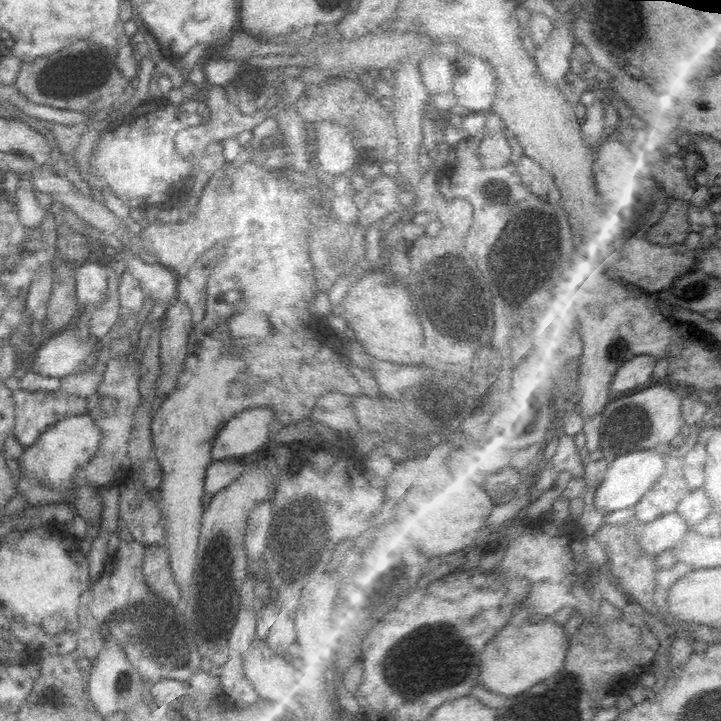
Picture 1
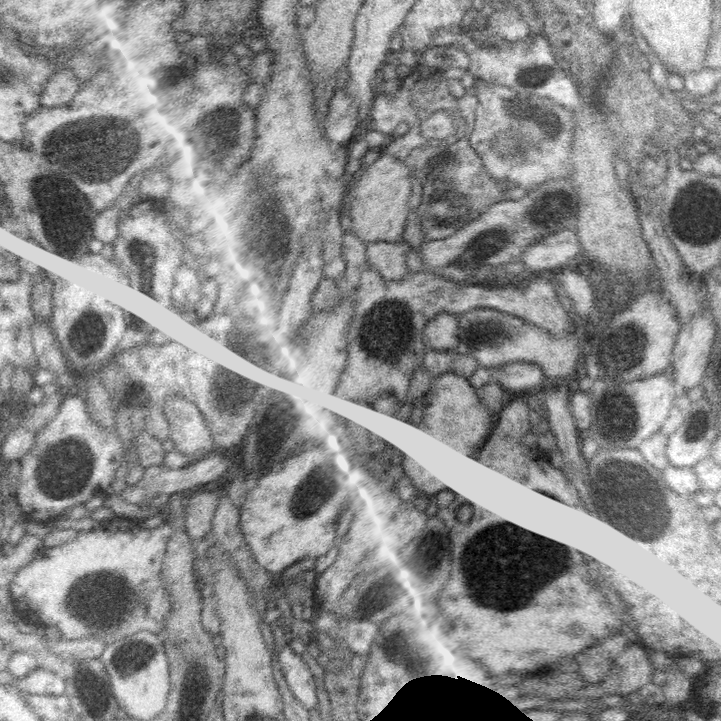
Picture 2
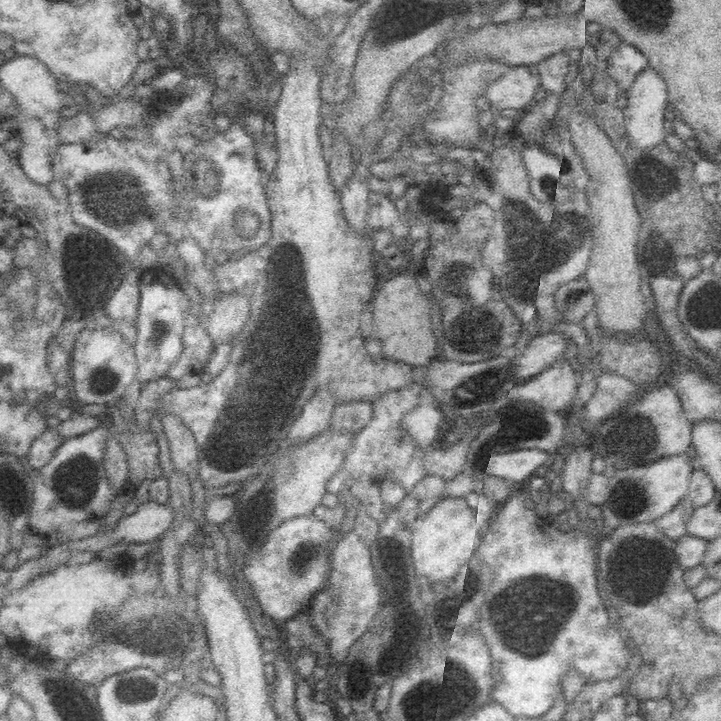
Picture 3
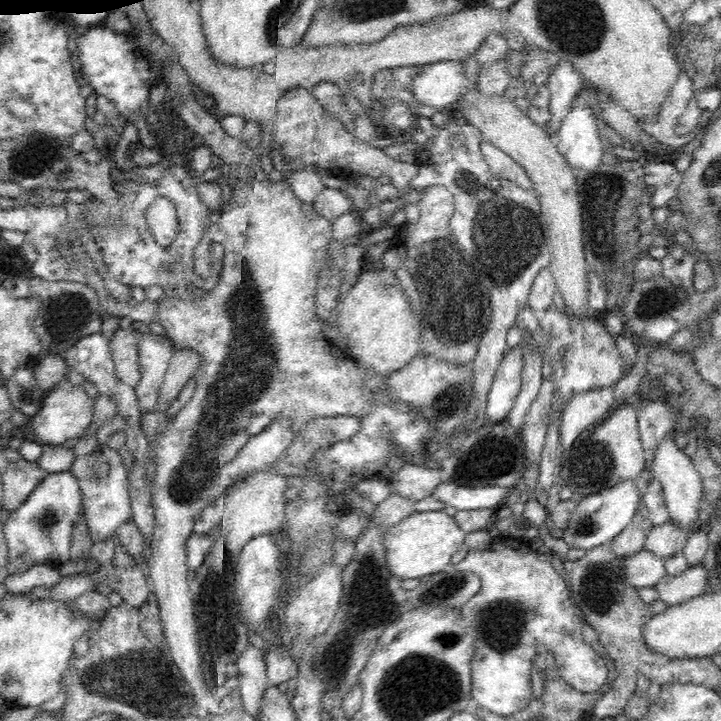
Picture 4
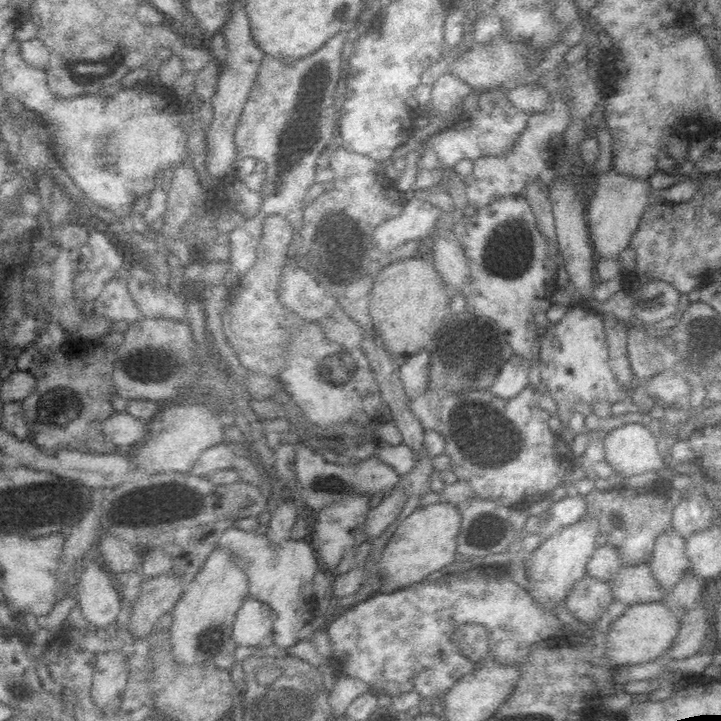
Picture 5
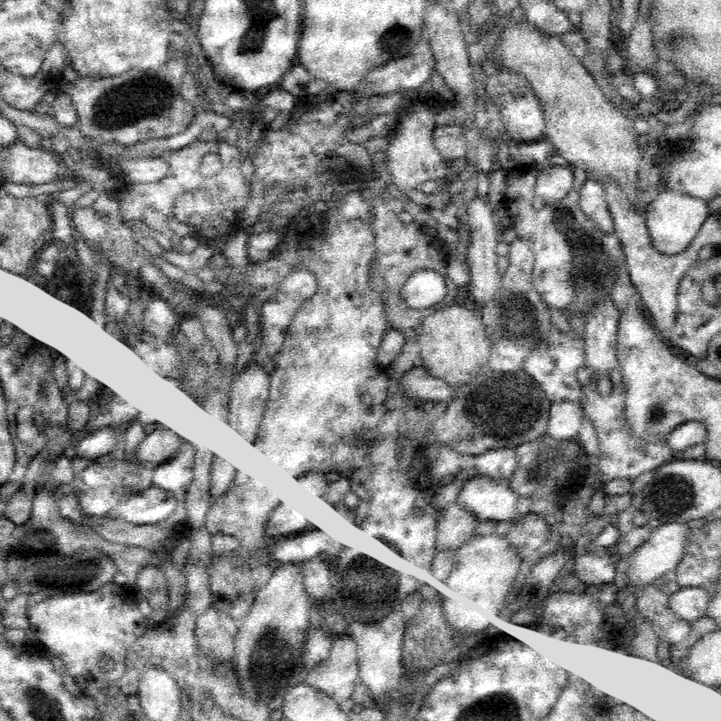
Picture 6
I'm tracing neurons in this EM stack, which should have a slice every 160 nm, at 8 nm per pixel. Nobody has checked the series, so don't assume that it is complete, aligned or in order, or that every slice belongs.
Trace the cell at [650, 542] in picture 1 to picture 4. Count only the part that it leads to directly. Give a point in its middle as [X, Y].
[643, 569]

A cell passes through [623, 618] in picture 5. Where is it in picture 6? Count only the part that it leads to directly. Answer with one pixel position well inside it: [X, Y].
[720, 656]

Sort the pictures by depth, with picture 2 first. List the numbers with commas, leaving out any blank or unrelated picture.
2, 3, 4, 1, 6, 5

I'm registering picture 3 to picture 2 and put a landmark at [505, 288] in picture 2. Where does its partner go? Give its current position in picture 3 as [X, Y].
[525, 386]

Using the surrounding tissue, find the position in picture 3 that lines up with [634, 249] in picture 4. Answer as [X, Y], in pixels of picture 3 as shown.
[689, 253]

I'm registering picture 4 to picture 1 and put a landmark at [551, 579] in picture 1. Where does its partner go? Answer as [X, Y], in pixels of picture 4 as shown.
[523, 604]

